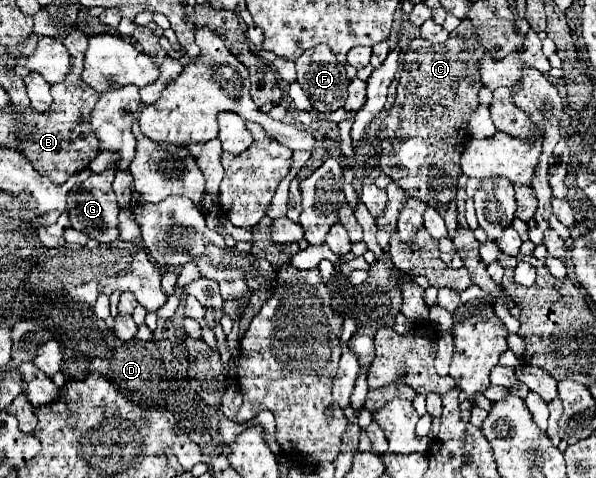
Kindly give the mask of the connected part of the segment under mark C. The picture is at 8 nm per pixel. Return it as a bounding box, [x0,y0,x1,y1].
[378,19,486,237]

